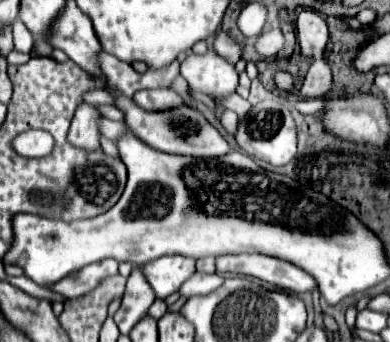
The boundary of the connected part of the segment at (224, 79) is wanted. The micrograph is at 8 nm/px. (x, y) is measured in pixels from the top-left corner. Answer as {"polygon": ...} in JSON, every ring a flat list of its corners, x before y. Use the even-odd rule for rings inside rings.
{"polygon":[[205,52,201,56,189,54,181,62,181,76,193,90,213,96,227,96,237,86,235,64,217,52]]}

